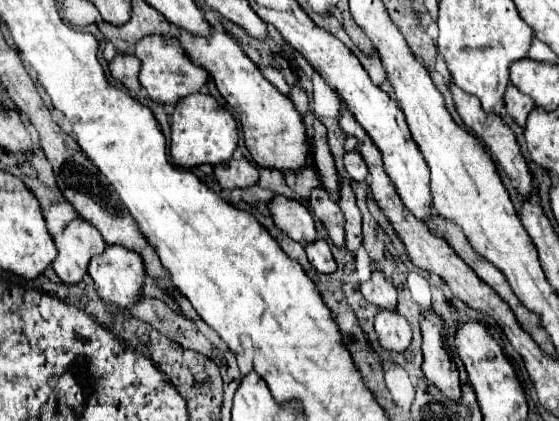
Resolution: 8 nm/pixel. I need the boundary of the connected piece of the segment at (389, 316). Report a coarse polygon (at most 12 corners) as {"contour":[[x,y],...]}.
{"contour":[[378,310],[380,346],[404,352],[412,330],[396,310]]}

